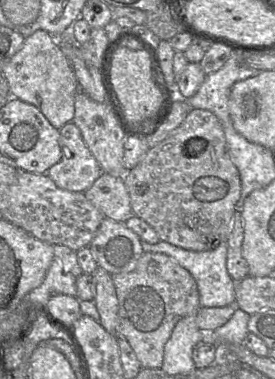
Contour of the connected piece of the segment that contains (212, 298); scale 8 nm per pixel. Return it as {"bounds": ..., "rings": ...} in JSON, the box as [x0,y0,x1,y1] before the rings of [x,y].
{"bounds":[142,241,236,307],"rings":[[[142,241],[142,249],[144,252],[166,254],[189,271],[196,281],[201,307],[223,307],[235,301],[236,281],[231,278],[226,267],[227,241],[220,243],[214,249],[205,251],[187,250],[165,241],[159,241],[155,244]]]}

